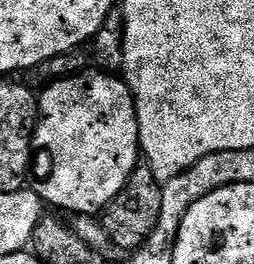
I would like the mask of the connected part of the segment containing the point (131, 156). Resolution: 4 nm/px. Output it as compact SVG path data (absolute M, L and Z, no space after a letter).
M87 70L77 76L70 76L47 85L37 96L39 114L33 137L33 164L39 168L39 180L33 184L33 190L43 200L44 205L51 204L60 213L75 212L79 216L94 217L109 207L113 198L121 194L136 168L141 164L139 147L139 127L135 99L127 89L126 80L115 74L98 70Z

